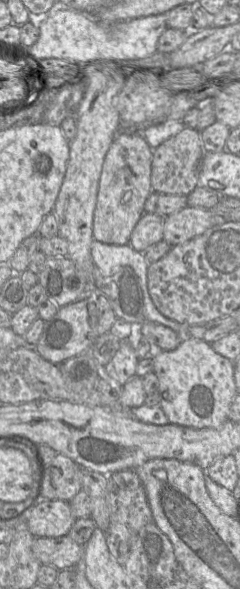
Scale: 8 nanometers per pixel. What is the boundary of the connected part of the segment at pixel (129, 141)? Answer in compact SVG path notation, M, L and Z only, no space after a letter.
M119 132L115 137L105 156L99 180L92 229L95 241L118 246L128 245L134 227L145 213L145 202L153 192L152 157L152 148L137 132Z

